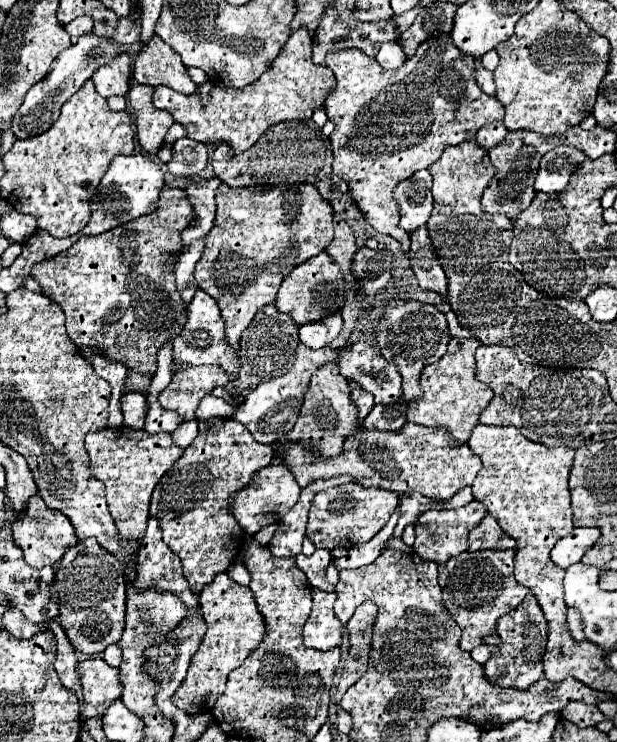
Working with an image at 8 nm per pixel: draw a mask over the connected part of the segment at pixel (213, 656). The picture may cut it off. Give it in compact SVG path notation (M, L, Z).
M219 574L205 590L199 594L201 614L207 622L207 634L203 636L199 650L191 658L187 678L181 688L173 694L173 704L187 714L211 712L217 698L225 692L225 682L231 670L241 666L245 658L257 648L263 638L265 622L257 612L257 604L251 596L249 586L241 586L227 574Z

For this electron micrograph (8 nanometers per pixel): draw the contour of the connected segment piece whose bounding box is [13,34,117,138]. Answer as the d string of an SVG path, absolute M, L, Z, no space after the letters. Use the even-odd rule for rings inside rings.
M85 34L83 38L79 38L77 44L67 48L65 52L61 52L53 60L51 72L47 72L47 76L27 92L19 112L13 118L13 134L17 138L33 138L33 136L39 136L39 134L47 132L53 126L53 122L59 118L61 106L83 86L85 80L89 80L93 76L93 72L103 62L107 62L113 56L117 56L115 42L105 40L105 38L97 38L95 34Z

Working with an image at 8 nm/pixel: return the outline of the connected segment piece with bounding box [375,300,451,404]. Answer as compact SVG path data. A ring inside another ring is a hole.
M389 302L385 308L385 316L379 322L377 328L377 346L385 360L397 366L403 386L401 386L401 402L413 402L423 396L423 390L419 386L419 378L423 374L423 368L439 362L443 354L447 352L447 344L451 340L451 334L447 330L445 316L433 306L423 302Z

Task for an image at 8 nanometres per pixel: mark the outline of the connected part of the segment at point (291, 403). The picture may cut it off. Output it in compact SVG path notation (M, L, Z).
M299 342L291 370L281 378L261 382L229 418L245 424L257 442L273 444L281 434L287 434L295 426L297 414L299 414L299 408L303 402L303 394L309 386L309 378L313 376L313 372L319 370L321 366L325 366L327 362L339 362L339 356L341 356L339 350L331 350L331 348L309 350L305 344Z

